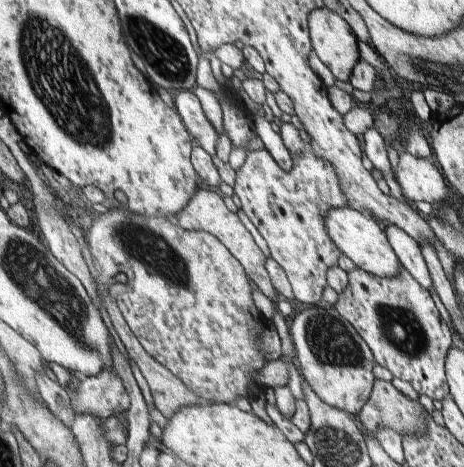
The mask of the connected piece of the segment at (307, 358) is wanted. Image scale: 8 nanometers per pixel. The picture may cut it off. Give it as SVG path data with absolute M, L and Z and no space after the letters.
M324 304L309 306L292 319L289 329L302 378L326 404L348 414L359 413L375 383L372 368L376 362L368 345L334 307Z

